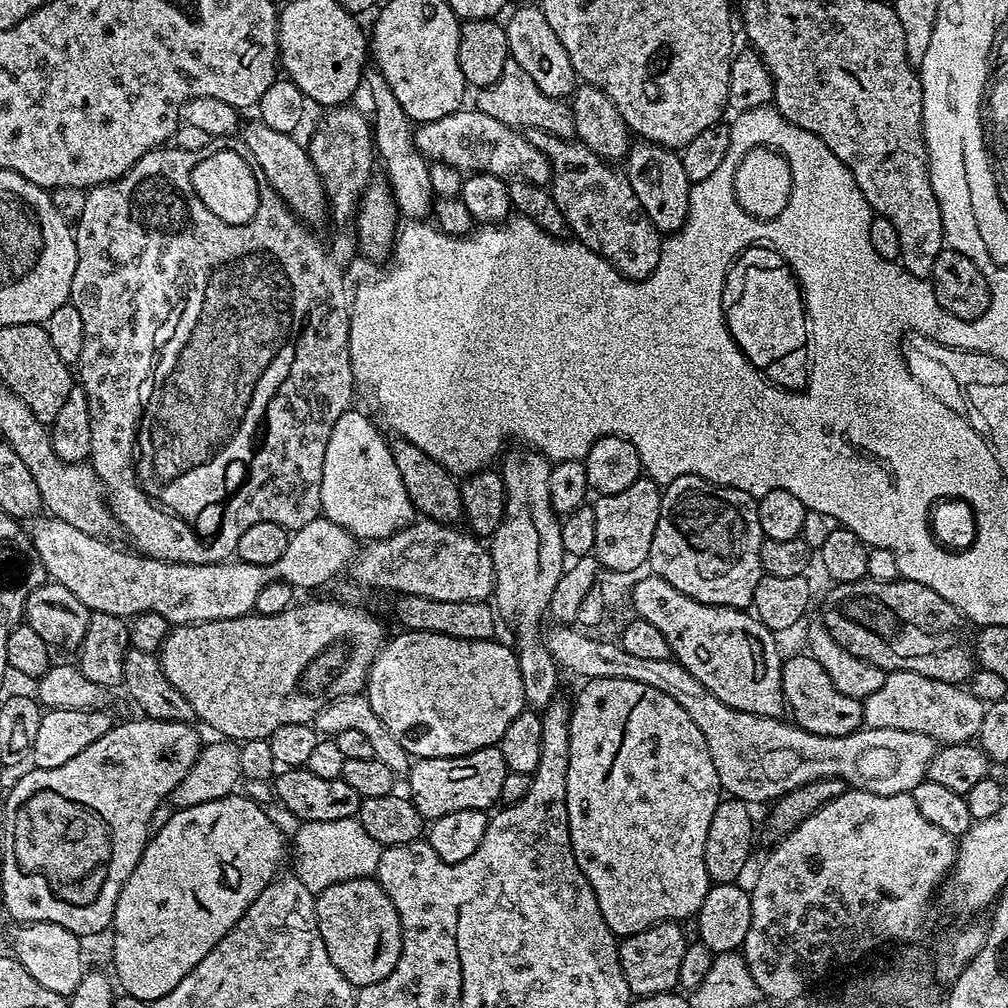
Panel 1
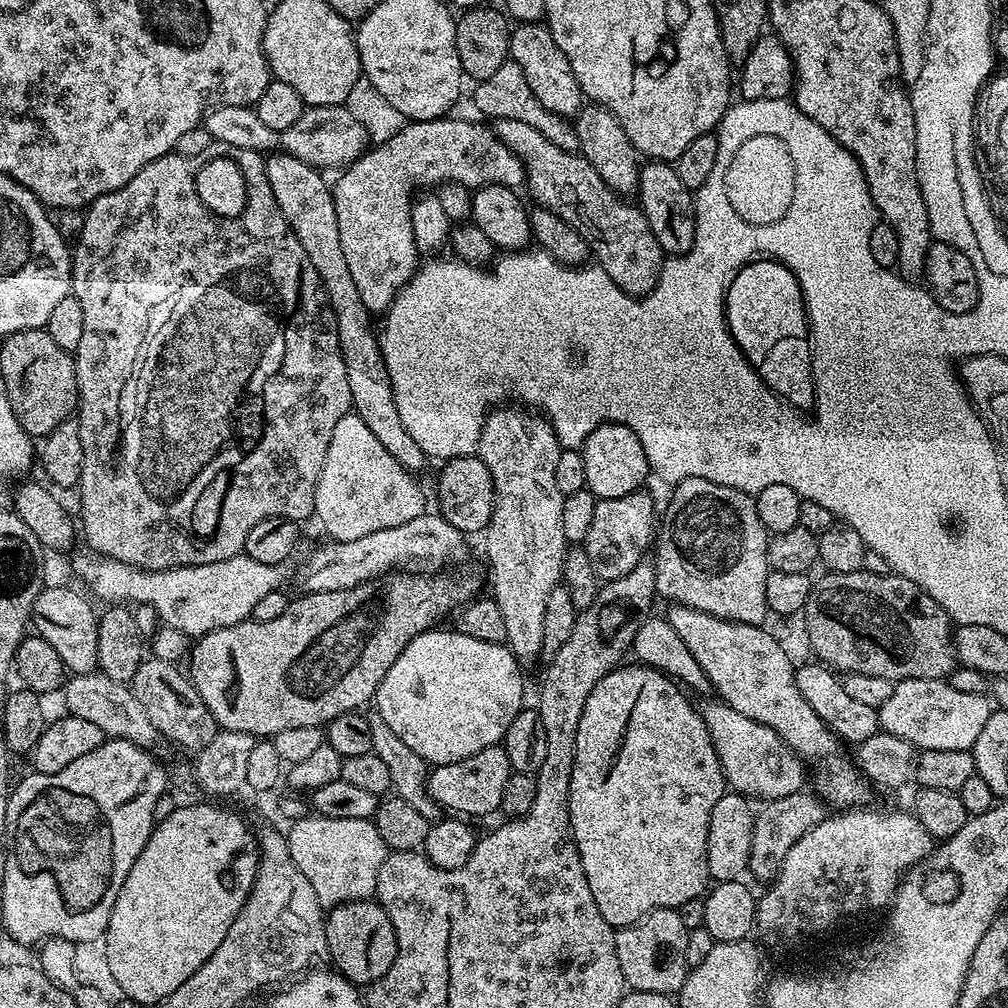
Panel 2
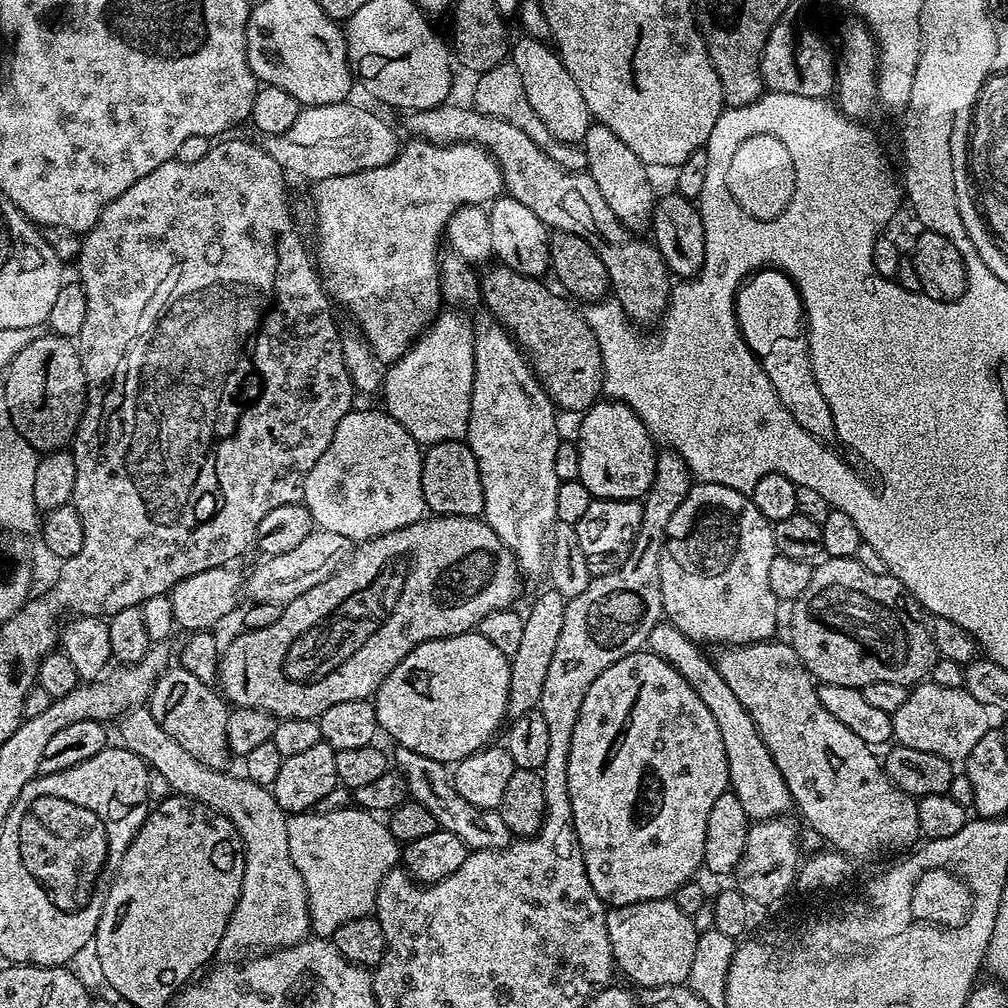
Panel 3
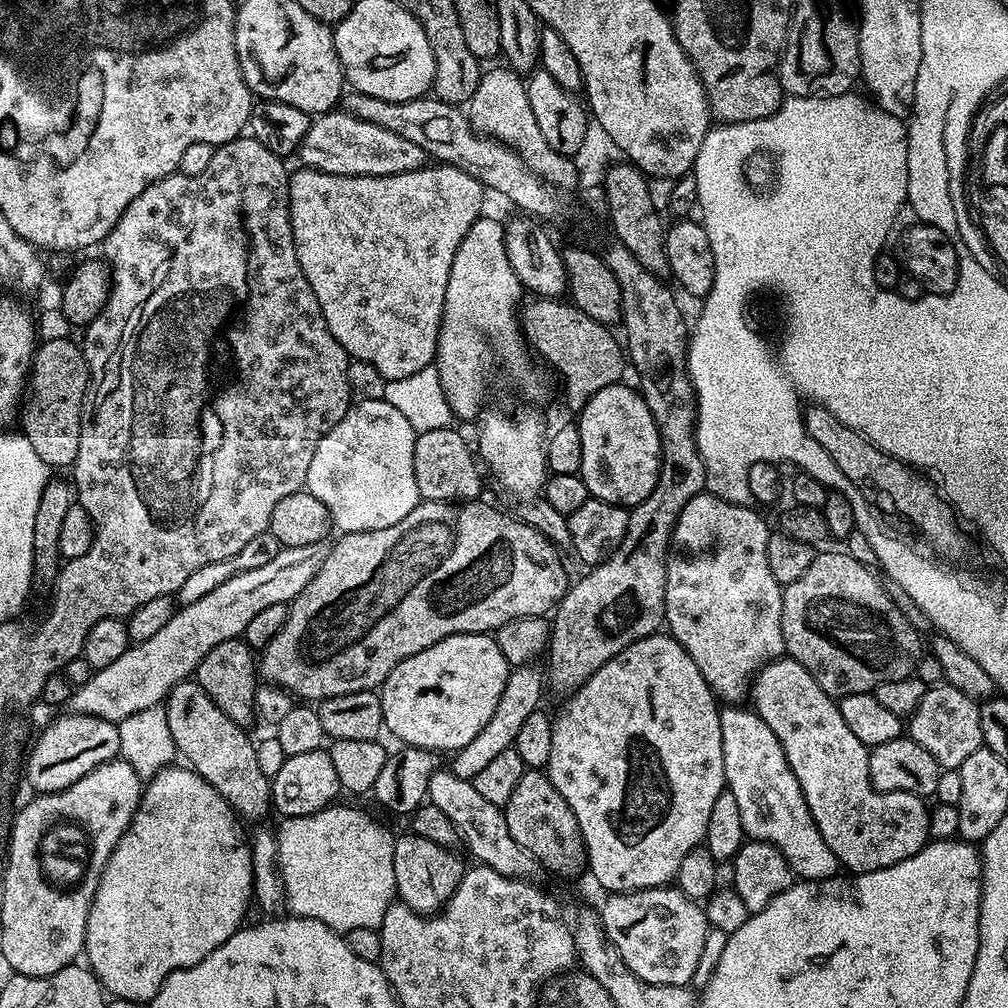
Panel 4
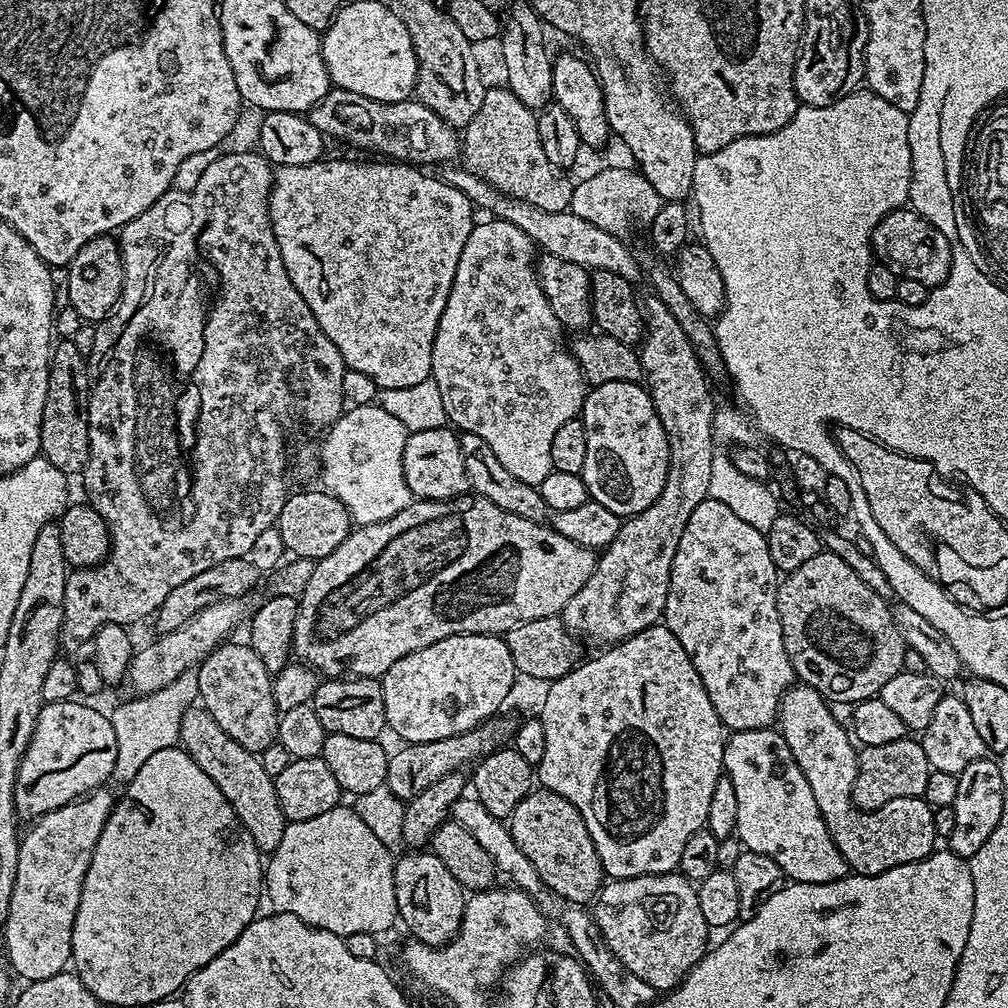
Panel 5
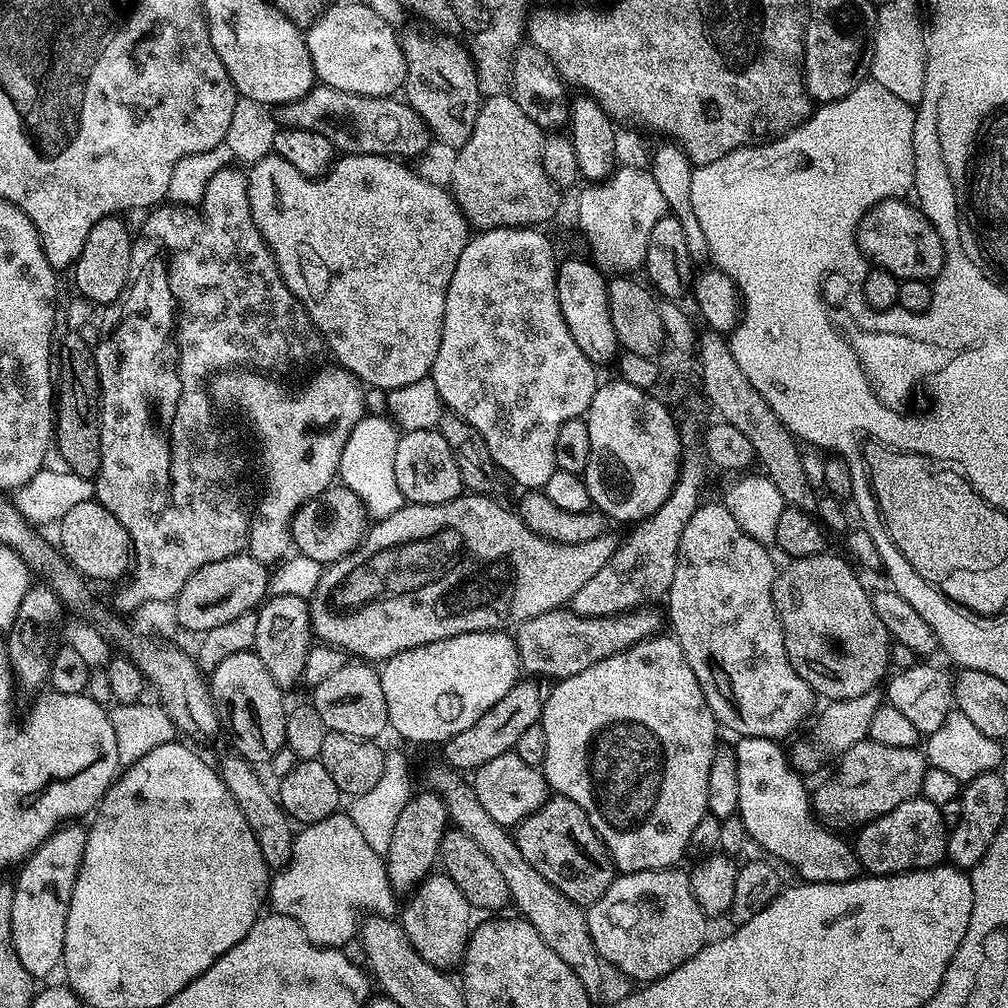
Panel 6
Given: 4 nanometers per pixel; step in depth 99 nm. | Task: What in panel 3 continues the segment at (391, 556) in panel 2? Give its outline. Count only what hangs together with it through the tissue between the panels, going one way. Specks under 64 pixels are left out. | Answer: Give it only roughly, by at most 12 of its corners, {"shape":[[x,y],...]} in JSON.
{"shape":[[314,530],[261,559],[248,600],[286,605],[347,562],[350,538]]}

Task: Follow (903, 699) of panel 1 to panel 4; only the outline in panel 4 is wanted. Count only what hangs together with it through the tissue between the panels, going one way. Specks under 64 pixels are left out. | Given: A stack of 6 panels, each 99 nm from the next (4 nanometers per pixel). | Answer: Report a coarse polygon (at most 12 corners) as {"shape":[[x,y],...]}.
{"shape":[[941,682],[906,732],[958,770],[984,743],[980,704]]}

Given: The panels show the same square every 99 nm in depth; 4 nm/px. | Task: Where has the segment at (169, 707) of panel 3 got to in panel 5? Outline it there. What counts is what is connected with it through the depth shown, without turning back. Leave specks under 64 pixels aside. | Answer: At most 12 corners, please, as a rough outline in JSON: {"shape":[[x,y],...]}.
{"shape":[[191,705],[180,742],[261,853],[290,821],[259,755]]}

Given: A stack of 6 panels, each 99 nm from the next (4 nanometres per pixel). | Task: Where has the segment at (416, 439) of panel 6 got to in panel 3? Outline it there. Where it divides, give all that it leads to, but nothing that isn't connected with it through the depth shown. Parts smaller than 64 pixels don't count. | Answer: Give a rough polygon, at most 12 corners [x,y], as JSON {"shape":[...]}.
{"shape":[[464,440],[427,445],[429,513],[484,510],[478,462]]}

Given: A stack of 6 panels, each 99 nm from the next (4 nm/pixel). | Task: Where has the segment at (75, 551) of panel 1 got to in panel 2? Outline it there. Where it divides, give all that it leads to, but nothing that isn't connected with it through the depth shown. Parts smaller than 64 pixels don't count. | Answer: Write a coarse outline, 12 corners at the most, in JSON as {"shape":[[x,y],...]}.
{"shape":[[83,550],[75,574],[106,604],[152,605],[189,638],[236,625],[284,564],[244,553],[142,571]]}

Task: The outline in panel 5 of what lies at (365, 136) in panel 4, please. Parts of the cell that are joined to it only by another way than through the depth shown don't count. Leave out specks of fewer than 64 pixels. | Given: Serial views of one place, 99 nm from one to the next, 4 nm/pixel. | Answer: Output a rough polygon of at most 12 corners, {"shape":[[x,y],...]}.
{"shape":[[462,166],[441,179],[547,255],[617,273],[643,265],[621,237],[571,211],[502,195]]}

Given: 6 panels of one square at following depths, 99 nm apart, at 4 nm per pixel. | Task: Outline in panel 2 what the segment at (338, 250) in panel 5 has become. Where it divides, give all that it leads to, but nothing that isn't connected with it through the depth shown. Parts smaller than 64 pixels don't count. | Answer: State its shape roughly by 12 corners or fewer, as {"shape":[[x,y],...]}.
{"shape":[[413,120],[334,180],[338,238],[369,313],[418,267],[419,184],[523,189],[472,120]]}

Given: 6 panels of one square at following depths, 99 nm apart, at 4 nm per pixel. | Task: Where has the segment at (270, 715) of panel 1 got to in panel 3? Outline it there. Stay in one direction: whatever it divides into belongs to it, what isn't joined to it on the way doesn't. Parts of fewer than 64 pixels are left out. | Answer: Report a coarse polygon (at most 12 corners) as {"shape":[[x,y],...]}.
{"shape":[[483,518],[355,545],[221,651],[229,705],[315,720],[513,607]]}

